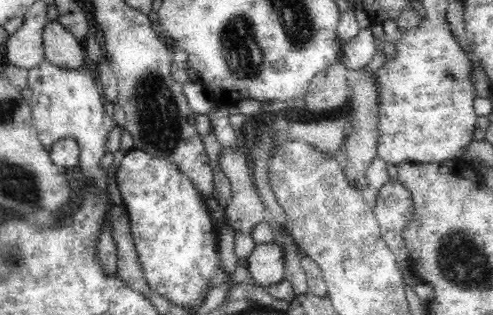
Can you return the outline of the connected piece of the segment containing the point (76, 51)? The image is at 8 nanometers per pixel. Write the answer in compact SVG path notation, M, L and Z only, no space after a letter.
M58 20L48 22L44 26L44 52L48 62L60 68L82 68L84 62L88 62L84 48L76 36L72 36Z

